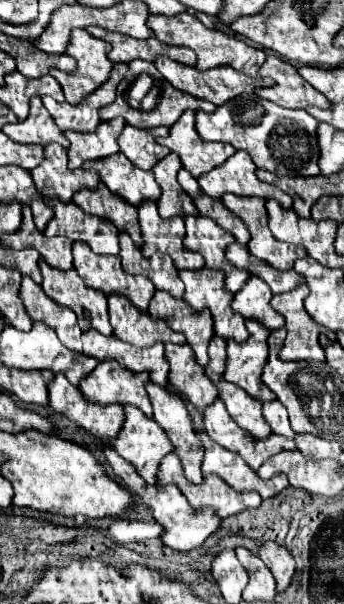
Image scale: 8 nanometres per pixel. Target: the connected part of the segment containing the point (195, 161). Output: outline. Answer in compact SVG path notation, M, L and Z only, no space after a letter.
M184 111L182 117L172 125L168 137L158 137L158 143L168 147L170 151L178 153L182 165L194 175L200 177L210 169L222 165L236 149L228 143L208 143L198 137L194 129L194 111Z

